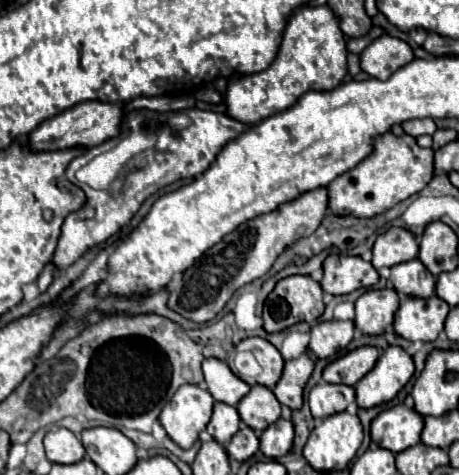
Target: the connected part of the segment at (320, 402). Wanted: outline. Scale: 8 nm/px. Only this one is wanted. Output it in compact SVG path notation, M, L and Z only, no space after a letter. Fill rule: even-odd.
M320 381L310 391L310 409L316 419L340 413L348 409L348 405L356 399L354 387L350 385L330 385Z

